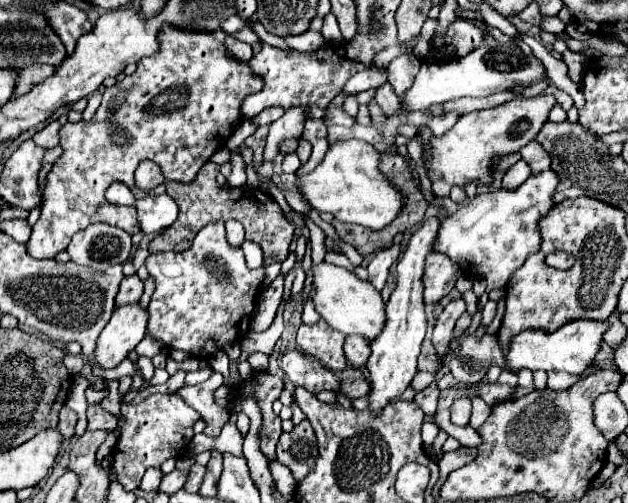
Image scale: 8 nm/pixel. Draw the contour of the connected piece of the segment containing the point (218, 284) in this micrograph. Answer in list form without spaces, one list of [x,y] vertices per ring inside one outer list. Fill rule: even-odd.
[[[223,221],[219,223],[209,223],[203,227],[191,249],[183,253],[151,253],[145,259],[145,267],[149,275],[155,279],[155,293],[149,303],[149,327],[147,333],[161,341],[169,349],[181,349],[187,351],[193,357],[211,357],[219,349],[223,349],[225,343],[237,343],[249,329],[249,319],[253,315],[261,279],[263,279],[263,269],[251,271],[245,265],[245,257],[241,249],[229,247],[225,239],[225,225]]]

